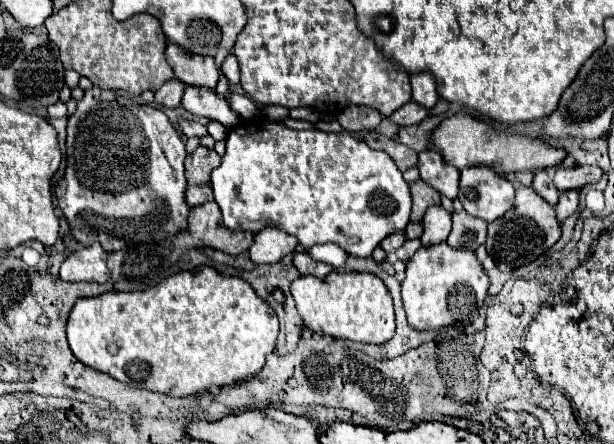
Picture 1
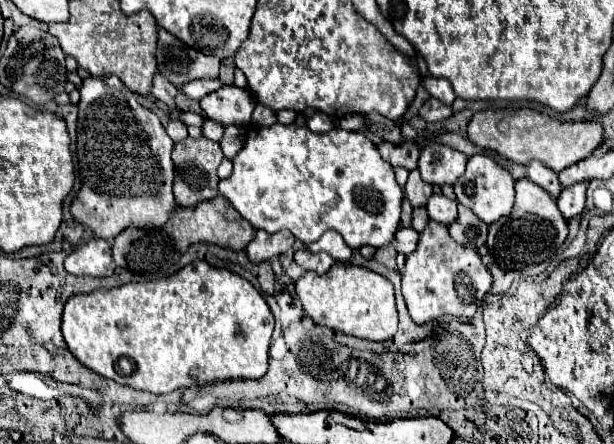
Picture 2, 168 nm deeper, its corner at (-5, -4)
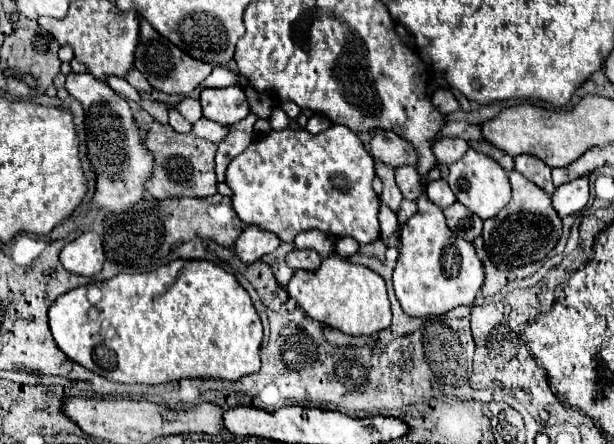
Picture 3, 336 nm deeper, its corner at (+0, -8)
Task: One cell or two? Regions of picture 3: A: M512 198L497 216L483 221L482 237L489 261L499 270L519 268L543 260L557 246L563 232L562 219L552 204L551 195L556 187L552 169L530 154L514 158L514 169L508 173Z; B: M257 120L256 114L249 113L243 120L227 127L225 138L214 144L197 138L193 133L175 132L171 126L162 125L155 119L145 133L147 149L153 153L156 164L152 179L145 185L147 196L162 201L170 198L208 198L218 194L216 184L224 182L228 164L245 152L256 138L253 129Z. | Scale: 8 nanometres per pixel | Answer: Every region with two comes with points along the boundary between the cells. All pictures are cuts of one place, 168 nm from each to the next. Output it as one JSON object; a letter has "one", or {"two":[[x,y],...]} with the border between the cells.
{"A":{"two":[[513,169],[532,182],[550,195]]},"B":{"two":[[218,144],[214,155],[215,176],[218,181]]}}

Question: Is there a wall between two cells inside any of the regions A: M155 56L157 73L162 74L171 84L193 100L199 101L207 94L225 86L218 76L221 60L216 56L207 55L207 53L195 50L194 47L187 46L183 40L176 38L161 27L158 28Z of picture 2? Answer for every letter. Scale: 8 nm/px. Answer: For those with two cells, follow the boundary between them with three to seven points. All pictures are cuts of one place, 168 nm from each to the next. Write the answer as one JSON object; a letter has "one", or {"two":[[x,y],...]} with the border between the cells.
{"A":{"two":[[218,79],[194,79],[183,85],[180,89]]}}

